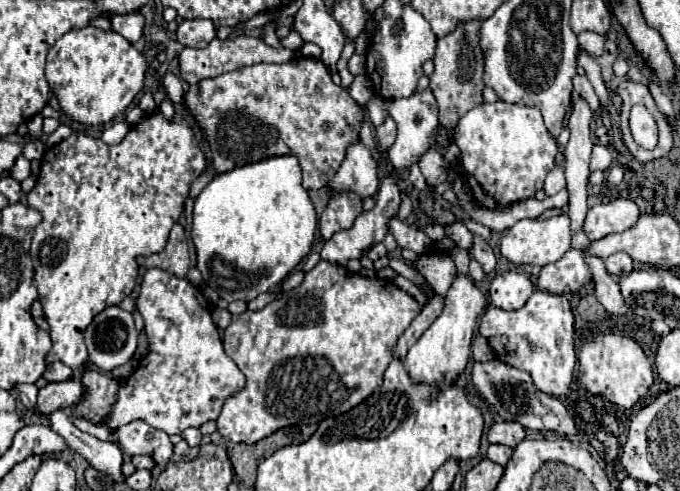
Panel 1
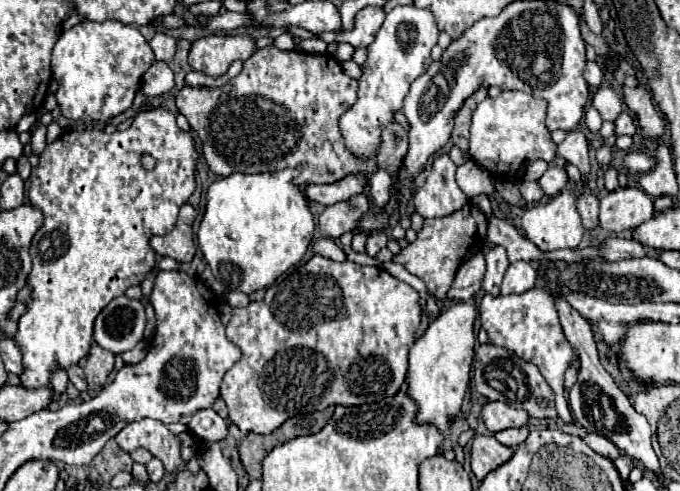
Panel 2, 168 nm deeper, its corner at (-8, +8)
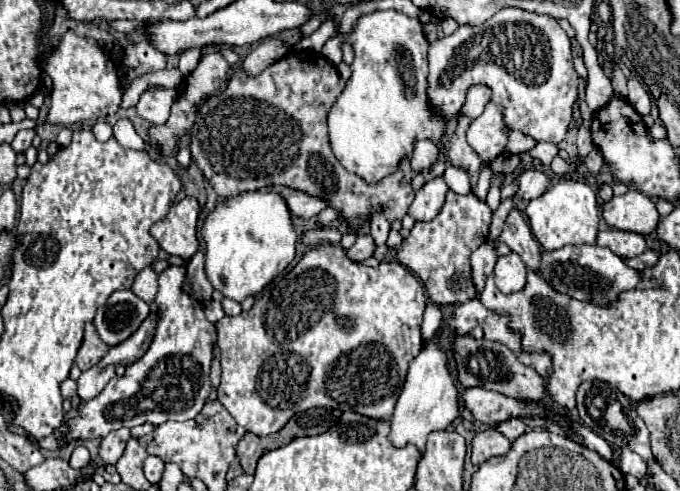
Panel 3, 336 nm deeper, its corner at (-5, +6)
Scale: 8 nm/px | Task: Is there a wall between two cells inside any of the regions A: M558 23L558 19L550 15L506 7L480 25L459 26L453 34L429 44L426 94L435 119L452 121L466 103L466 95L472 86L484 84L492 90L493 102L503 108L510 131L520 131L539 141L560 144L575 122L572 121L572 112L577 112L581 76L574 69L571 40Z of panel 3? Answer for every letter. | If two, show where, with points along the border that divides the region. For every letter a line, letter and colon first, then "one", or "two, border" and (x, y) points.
A: one

